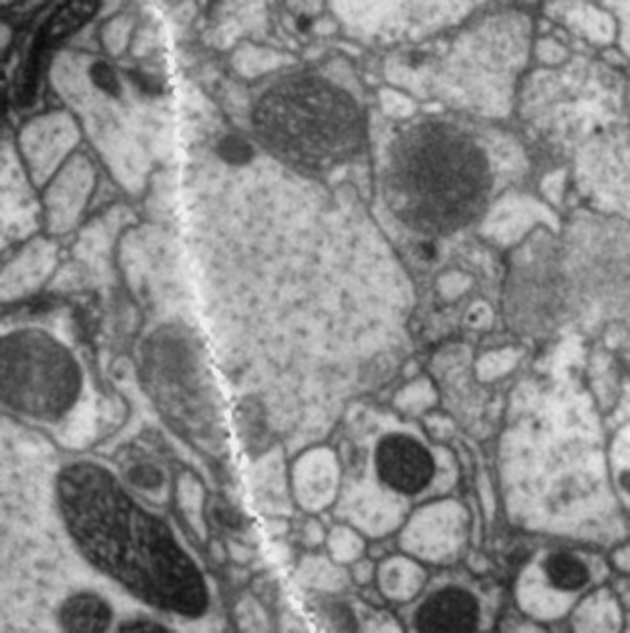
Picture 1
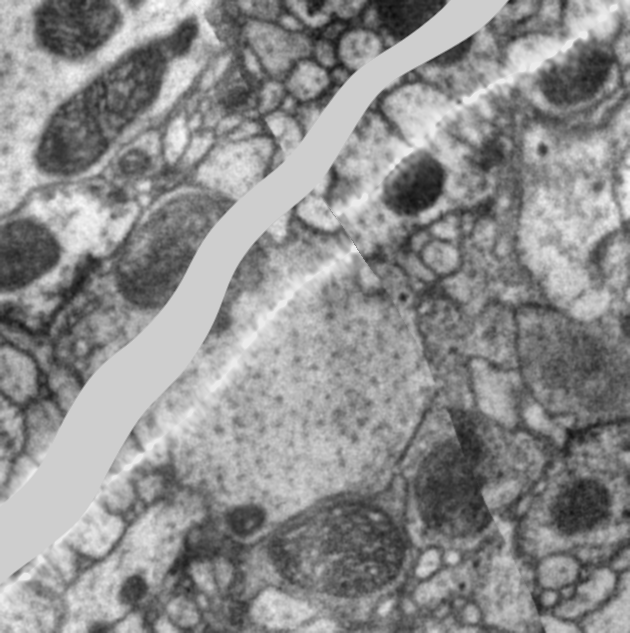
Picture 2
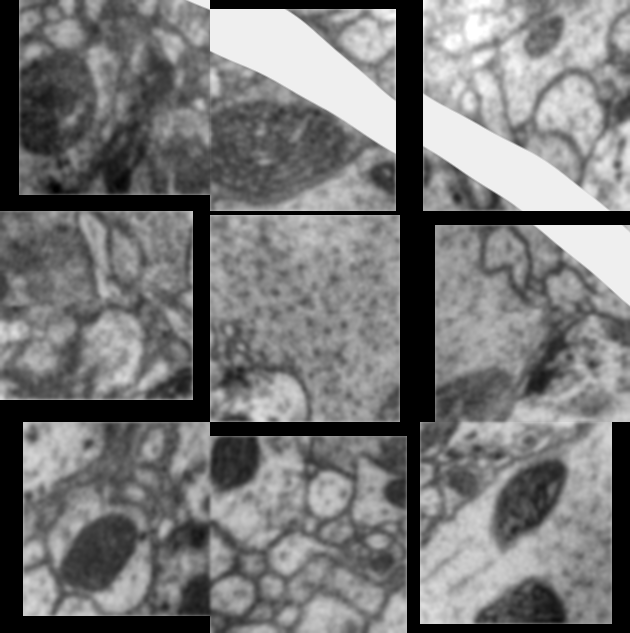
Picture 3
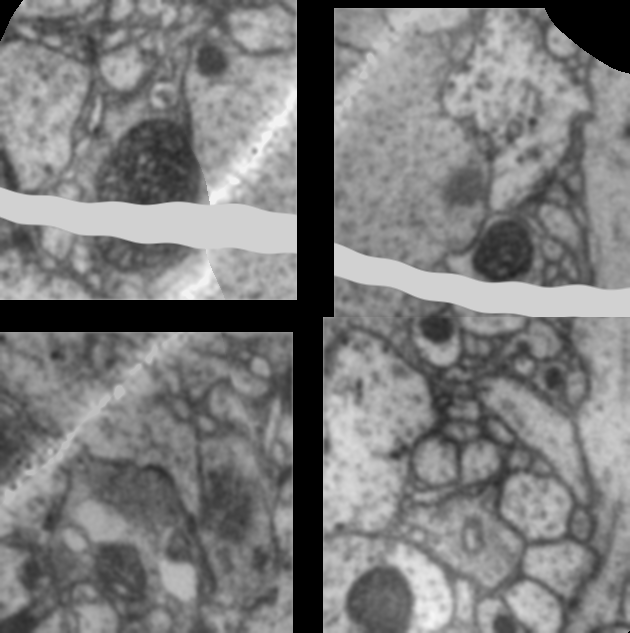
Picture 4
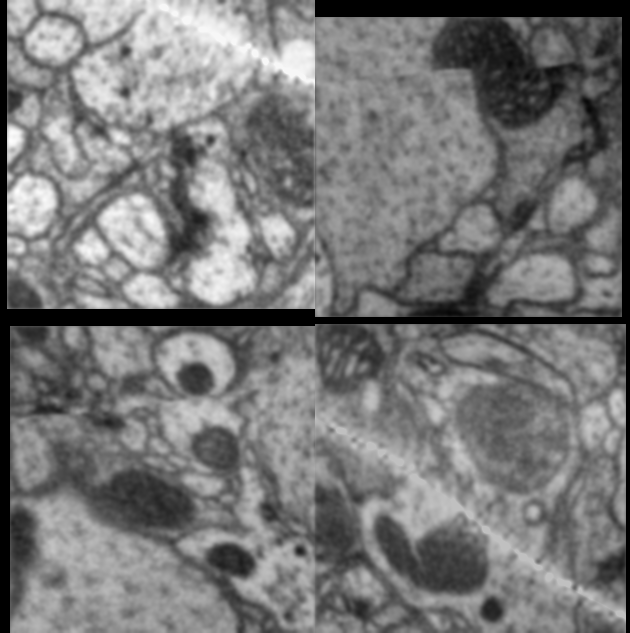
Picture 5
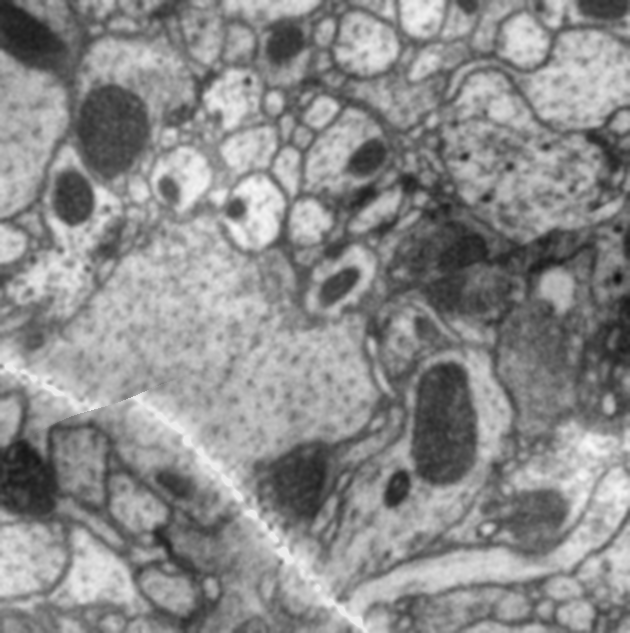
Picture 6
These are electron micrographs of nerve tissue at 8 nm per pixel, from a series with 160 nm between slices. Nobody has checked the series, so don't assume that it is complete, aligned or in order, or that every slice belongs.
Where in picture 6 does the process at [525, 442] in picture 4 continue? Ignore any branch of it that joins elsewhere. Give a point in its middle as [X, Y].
[251, 149]

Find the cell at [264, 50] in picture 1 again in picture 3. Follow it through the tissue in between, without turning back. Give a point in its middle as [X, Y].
[367, 41]

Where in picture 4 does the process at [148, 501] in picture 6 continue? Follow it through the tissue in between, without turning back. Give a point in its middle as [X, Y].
[260, 28]

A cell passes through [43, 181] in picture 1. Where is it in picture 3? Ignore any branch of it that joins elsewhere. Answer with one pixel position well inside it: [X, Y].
[571, 106]

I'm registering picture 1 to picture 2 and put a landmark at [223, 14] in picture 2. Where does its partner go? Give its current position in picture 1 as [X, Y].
[255, 586]

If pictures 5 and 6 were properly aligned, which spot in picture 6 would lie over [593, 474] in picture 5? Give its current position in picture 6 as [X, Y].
[512, 593]

